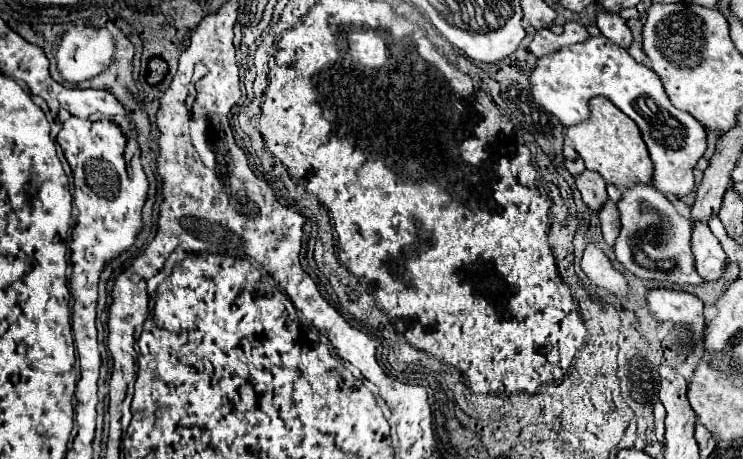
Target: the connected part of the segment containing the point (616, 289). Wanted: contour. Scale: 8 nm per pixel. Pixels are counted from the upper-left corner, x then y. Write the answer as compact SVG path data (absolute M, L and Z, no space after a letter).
M588 246L582 256L582 270L600 288L606 288L614 294L628 294L628 282L622 272L612 268L610 260L596 246Z

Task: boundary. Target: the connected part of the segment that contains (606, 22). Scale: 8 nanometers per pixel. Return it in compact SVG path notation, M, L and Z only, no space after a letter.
M600 12L598 14L598 28L616 46L630 48L630 44L632 44L632 32L630 32L630 28L626 26L626 22L618 14Z

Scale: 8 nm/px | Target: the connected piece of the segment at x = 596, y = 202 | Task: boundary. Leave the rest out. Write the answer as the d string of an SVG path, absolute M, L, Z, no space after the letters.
M584 170L584 172L576 178L576 186L578 186L580 194L582 194L584 204L586 204L590 210L594 210L594 212L598 212L598 210L604 206L604 202L608 200L606 182L604 182L602 176L596 174L596 172Z

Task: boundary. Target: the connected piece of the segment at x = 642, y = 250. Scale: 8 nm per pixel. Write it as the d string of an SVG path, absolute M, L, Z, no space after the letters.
M638 182L622 190L622 198L618 200L616 206L622 218L622 230L614 244L614 252L616 252L616 260L628 272L632 272L642 280L656 280L664 286L704 282L694 270L694 256L690 250L692 222L682 218L662 192L658 192L650 184Z

